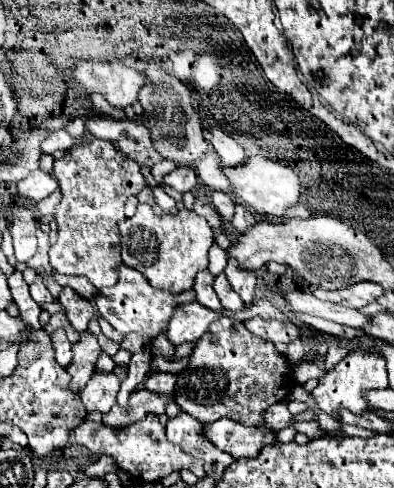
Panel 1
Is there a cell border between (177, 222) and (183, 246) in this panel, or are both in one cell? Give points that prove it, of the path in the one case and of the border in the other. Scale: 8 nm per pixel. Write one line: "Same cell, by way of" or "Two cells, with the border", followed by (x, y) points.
Same cell, by way of (180, 235)

